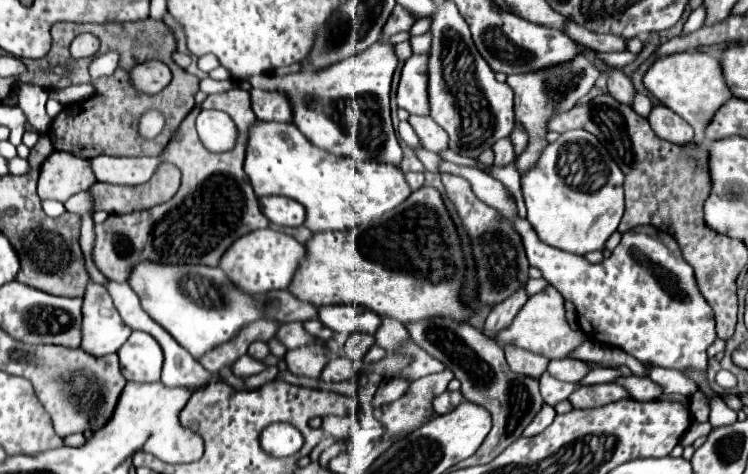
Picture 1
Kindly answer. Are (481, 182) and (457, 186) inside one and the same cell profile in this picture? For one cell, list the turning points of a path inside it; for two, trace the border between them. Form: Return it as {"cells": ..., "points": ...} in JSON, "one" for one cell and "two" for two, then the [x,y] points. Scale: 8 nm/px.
{"cells":"two","points":[[440,175],[444,174],[444,172],[450,172],[451,174],[463,176],[472,185],[474,194],[484,204],[497,209],[503,216]]}

